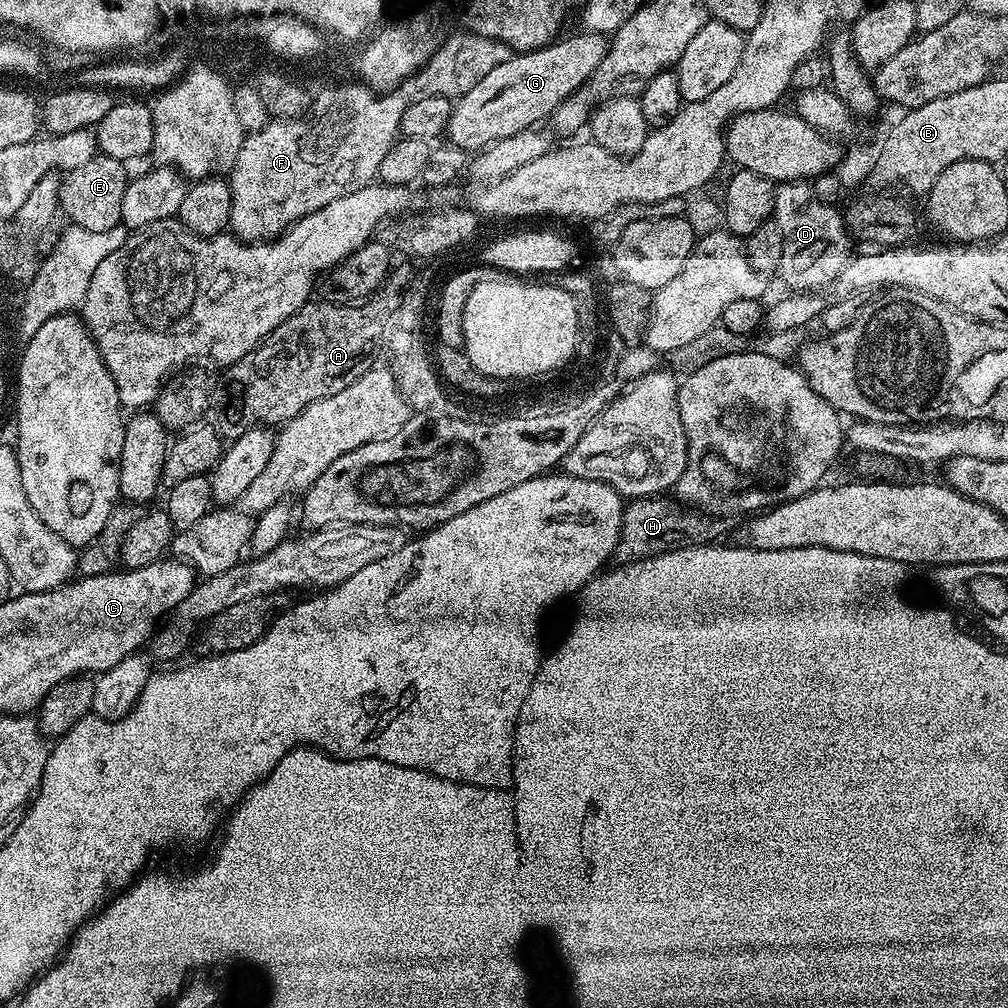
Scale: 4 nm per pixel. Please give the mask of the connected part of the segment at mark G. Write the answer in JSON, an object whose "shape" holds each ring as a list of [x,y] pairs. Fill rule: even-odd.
{"shape":[[[583,30],[577,32],[577,36],[565,35],[547,44],[545,48],[514,54],[509,61],[494,66],[485,77],[477,79],[469,91],[453,103],[452,118],[446,129],[447,143],[465,148],[469,154],[476,154],[489,144],[497,144],[502,138],[510,138],[539,125],[539,120],[544,120],[547,116],[549,119],[555,113],[556,107],[566,98],[573,96],[592,77],[594,70],[602,66],[602,58],[606,58],[608,53],[610,40],[605,33]]]}

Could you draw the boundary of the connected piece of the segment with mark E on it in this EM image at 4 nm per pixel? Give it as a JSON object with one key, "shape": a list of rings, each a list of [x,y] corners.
{"shape":[[[103,154],[93,156],[86,166],[78,166],[60,180],[59,211],[69,216],[71,223],[86,230],[104,231],[121,223],[122,198],[130,181],[125,161]]]}

